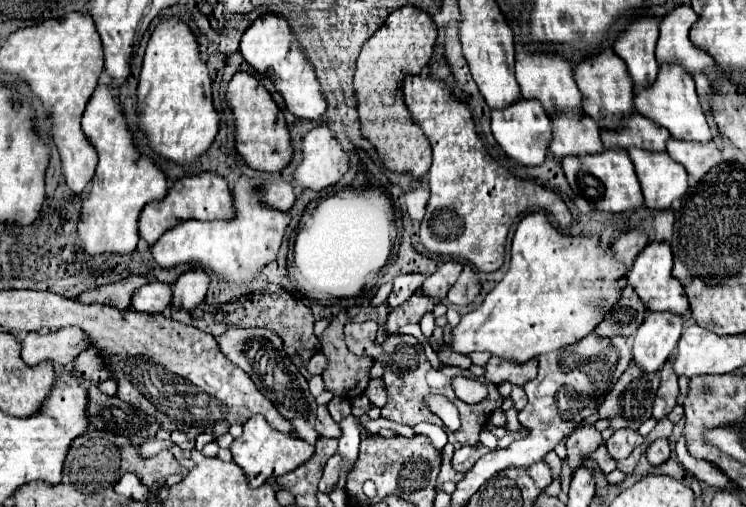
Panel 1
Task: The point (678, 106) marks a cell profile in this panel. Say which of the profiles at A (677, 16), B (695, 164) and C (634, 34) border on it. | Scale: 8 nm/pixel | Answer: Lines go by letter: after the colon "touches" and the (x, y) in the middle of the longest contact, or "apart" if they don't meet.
A: touches (677, 67)
B: touches (691, 141)
C: touches (651, 84)

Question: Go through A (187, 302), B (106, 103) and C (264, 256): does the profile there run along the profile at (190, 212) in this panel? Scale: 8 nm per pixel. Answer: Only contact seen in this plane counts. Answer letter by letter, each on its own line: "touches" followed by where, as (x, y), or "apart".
A: apart
B: touches (144, 207)
C: touches (204, 220)

